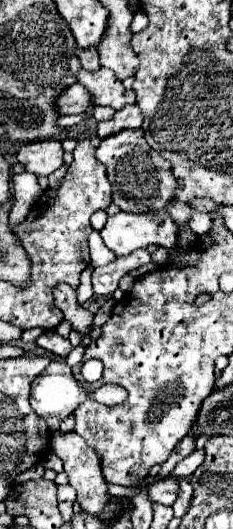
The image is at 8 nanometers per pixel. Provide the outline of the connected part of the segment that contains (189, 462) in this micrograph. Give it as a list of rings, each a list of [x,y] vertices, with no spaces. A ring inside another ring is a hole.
[[[196,450],[196,452],[192,452],[190,456],[186,456],[186,458],[183,458],[178,462],[178,466],[174,468],[172,476],[178,476],[178,474],[190,476],[202,462],[204,462],[204,450]]]

